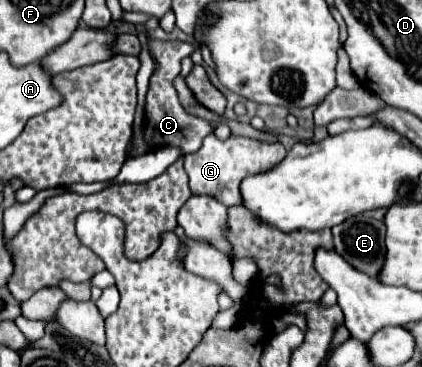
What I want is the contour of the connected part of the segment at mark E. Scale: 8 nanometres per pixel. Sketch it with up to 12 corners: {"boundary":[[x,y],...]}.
{"boundary":[[355,216],[331,228],[335,252],[373,278],[385,224]]}

